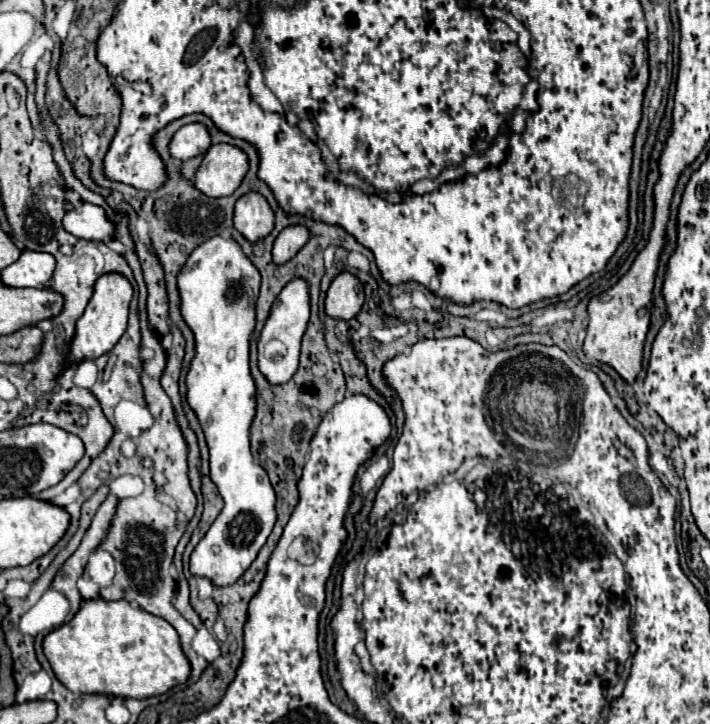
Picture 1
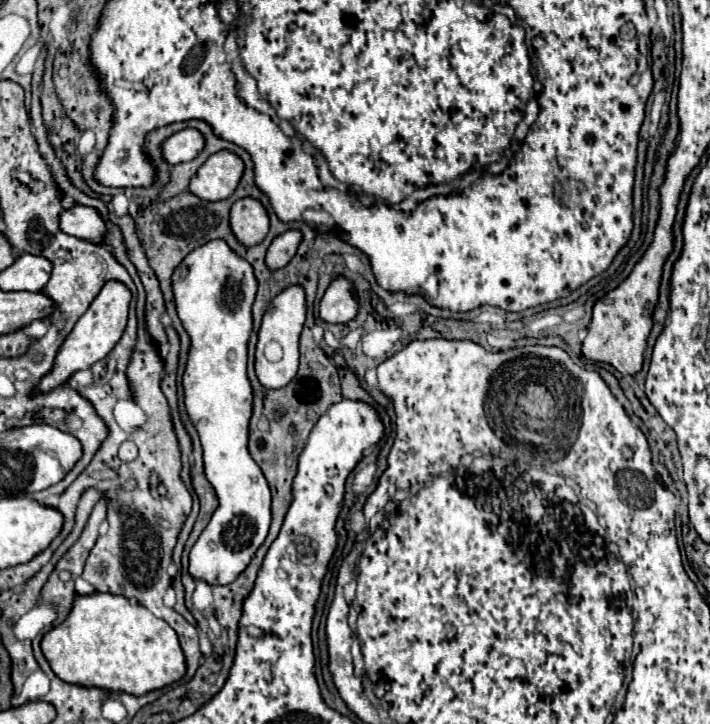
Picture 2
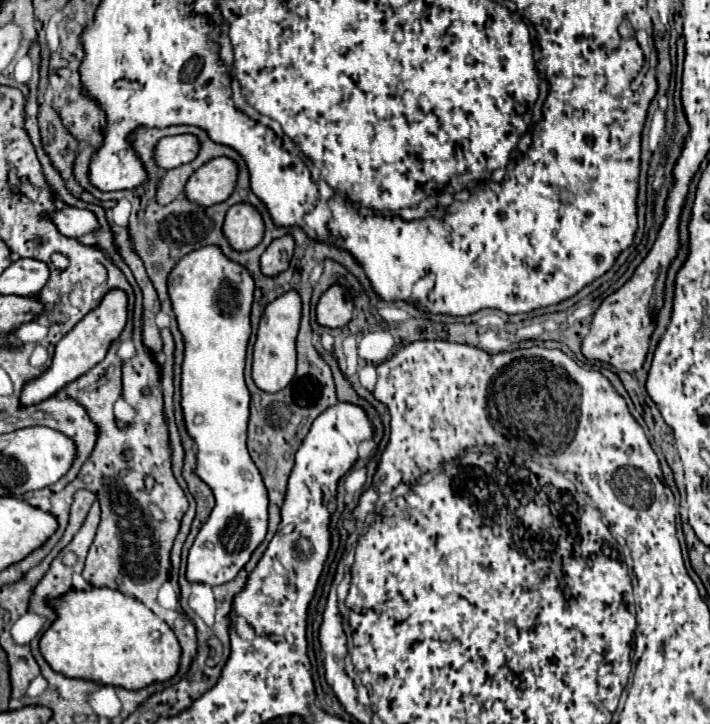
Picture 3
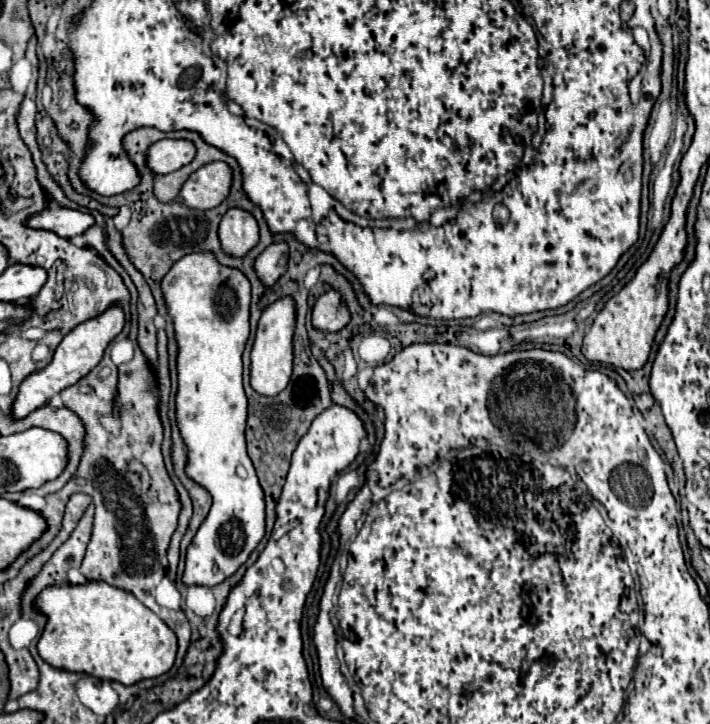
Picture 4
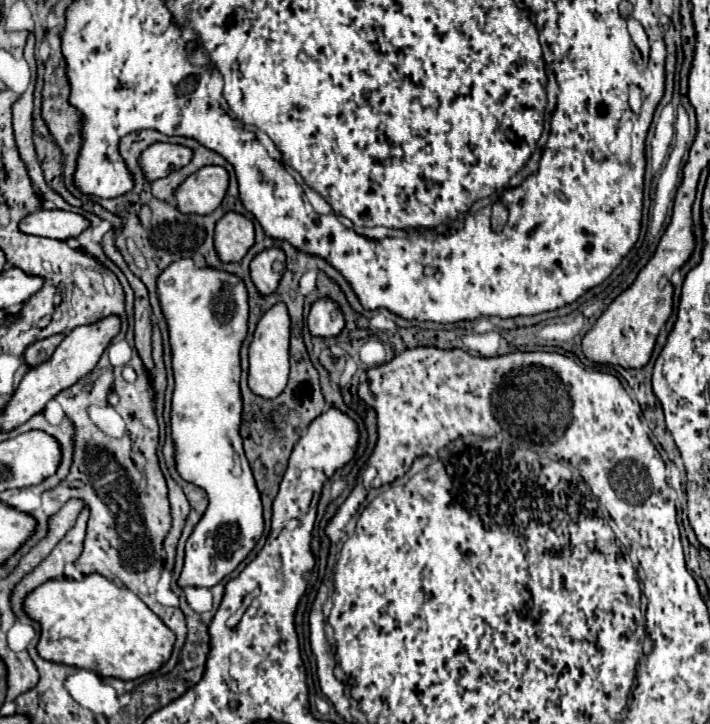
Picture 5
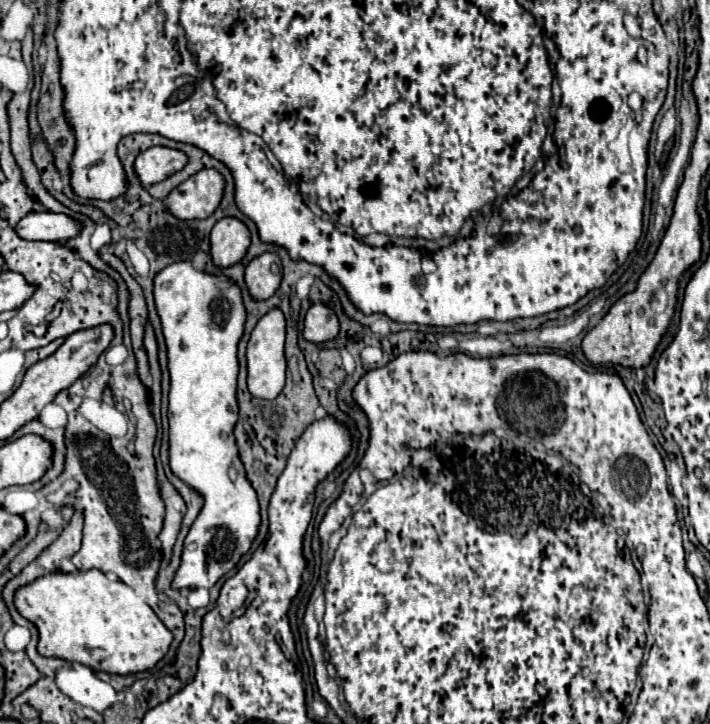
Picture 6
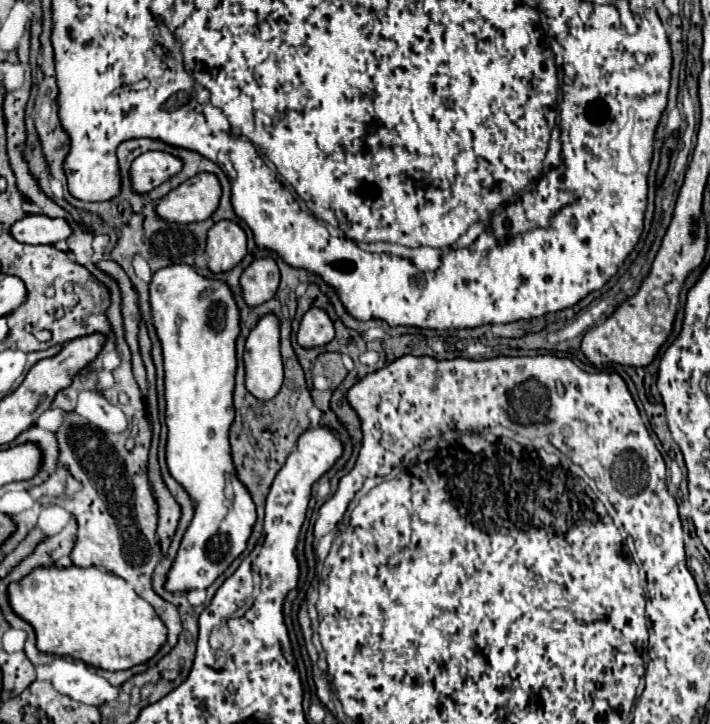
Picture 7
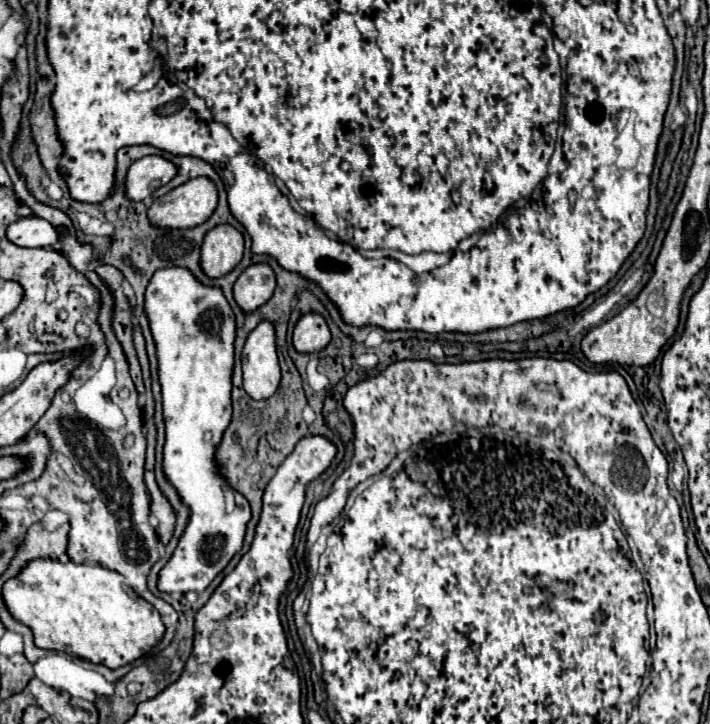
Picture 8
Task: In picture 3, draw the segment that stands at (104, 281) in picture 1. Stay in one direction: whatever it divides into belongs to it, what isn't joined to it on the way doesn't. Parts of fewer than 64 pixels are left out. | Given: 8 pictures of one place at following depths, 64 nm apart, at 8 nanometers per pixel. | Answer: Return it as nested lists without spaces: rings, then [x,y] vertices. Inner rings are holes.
[[[112,288],[106,292],[106,296],[100,300],[100,304],[88,312],[56,346],[56,354],[52,358],[50,368],[40,374],[36,380],[30,380],[20,396],[22,404],[38,404],[50,396],[54,396],[58,390],[62,390],[66,384],[70,384],[72,380],[80,378],[82,374],[86,374],[94,364],[98,364],[100,360],[104,360],[108,348],[112,346],[112,342],[120,336],[120,332],[126,326],[126,314],[128,314],[128,296],[124,290],[120,288]]]

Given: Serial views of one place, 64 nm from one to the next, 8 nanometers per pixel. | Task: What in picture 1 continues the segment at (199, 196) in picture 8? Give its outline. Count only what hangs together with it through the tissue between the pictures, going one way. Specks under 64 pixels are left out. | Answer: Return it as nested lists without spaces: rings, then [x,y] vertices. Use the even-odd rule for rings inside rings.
[[[212,144],[194,176],[194,186],[206,196],[230,196],[248,172],[248,156],[234,144]]]

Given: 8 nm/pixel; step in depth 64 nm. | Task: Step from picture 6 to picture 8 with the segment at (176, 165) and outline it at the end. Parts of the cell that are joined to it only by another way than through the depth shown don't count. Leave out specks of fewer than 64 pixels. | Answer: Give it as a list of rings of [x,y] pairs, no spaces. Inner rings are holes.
[[[144,156],[128,168],[126,196],[130,200],[146,200],[156,188],[168,184],[178,168],[164,156]]]

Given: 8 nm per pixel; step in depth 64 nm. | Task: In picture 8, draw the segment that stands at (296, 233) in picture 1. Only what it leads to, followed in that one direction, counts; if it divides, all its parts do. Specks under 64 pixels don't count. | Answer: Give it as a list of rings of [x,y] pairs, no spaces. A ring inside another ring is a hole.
[[[266,262],[248,266],[234,284],[234,298],[244,312],[252,312],[268,302],[276,288],[276,274]]]

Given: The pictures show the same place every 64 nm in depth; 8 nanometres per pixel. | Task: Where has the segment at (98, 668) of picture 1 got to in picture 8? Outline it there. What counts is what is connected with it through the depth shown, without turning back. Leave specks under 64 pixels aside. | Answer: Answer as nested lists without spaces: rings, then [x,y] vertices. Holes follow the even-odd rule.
[[[32,560],[28,566],[2,588],[4,602],[10,614],[32,628],[34,642],[38,648],[66,652],[76,658],[84,658],[92,664],[102,664],[106,668],[120,668],[150,652],[164,636],[164,624],[158,610],[140,598],[114,570],[98,564],[62,564],[58,560]]]

